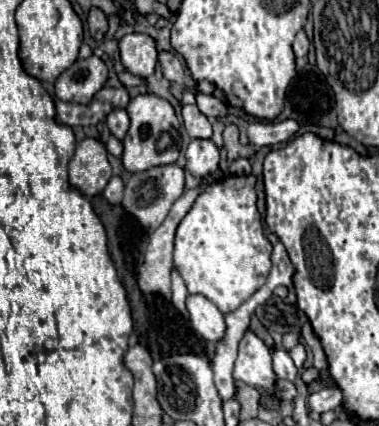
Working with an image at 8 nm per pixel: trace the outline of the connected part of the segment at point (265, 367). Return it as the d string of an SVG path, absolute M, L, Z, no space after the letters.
M245 334L245 338L241 338L233 378L247 382L255 388L259 386L265 388L275 384L275 372L271 366L271 350L255 334Z

